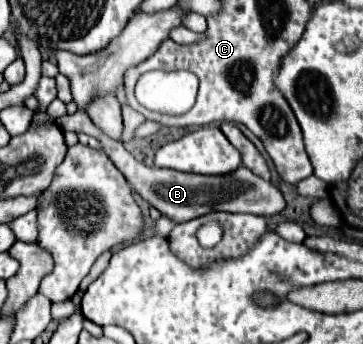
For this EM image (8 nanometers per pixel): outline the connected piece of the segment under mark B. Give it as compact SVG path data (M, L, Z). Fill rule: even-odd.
M78 110L74 116L64 116L56 120L62 130L74 130L94 136L108 158L114 162L114 166L124 174L124 178L130 182L130 186L146 200L150 206L160 210L162 216L178 222L188 222L192 218L204 216L208 212L244 212L244 214L258 214L258 216L274 216L286 208L286 200L282 192L268 180L262 180L260 176L252 174L248 168L238 168L232 174L226 176L194 176L186 172L174 172L174 170L160 170L160 168L148 168L134 160L130 152L124 150L124 146L112 138L108 138L102 130L98 130L96 124L92 124L90 116L84 110Z

